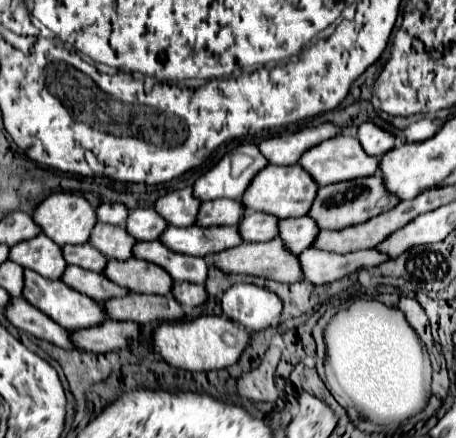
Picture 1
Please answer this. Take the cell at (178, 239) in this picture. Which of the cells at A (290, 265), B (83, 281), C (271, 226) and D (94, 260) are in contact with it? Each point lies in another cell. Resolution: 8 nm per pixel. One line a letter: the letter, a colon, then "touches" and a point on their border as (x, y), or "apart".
A: touches (224, 250)
B: apart
C: touches (239, 233)
D: apart

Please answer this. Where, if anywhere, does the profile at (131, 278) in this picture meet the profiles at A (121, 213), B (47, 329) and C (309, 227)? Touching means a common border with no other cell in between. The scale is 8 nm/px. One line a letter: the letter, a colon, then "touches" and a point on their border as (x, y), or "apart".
A: apart
B: apart
C: apart

